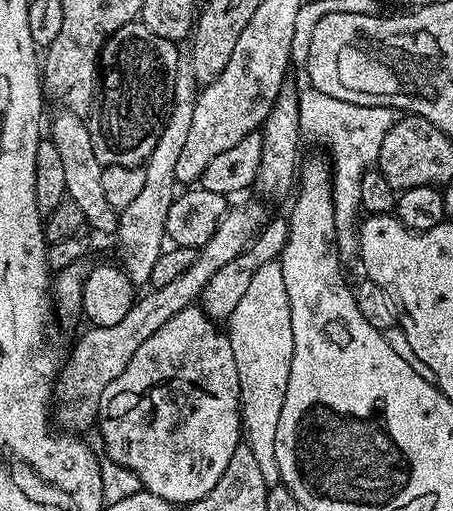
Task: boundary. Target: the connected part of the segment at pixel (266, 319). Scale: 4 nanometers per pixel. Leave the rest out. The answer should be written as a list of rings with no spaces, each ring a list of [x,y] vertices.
[[[279,261],[268,262],[250,280],[238,308],[226,319],[226,333],[230,349],[234,351],[234,364],[238,364],[238,384],[240,385],[240,412],[242,415],[242,438],[254,452],[265,482],[280,482],[278,460],[274,456],[274,436],[278,436],[278,419],[282,416],[282,400],[286,400],[286,384],[290,380],[290,364],[294,360],[294,328],[290,324],[290,296],[286,296],[286,279],[282,276]]]

